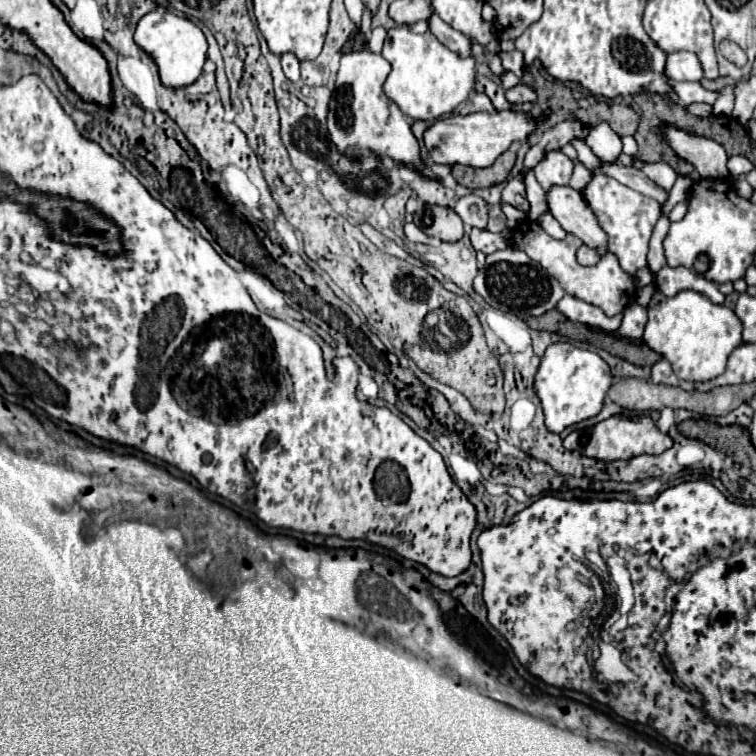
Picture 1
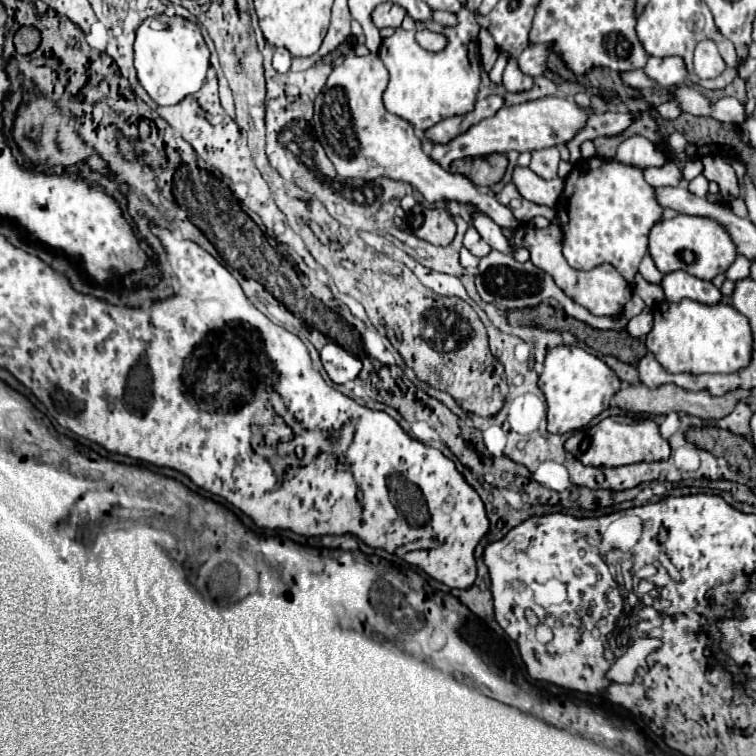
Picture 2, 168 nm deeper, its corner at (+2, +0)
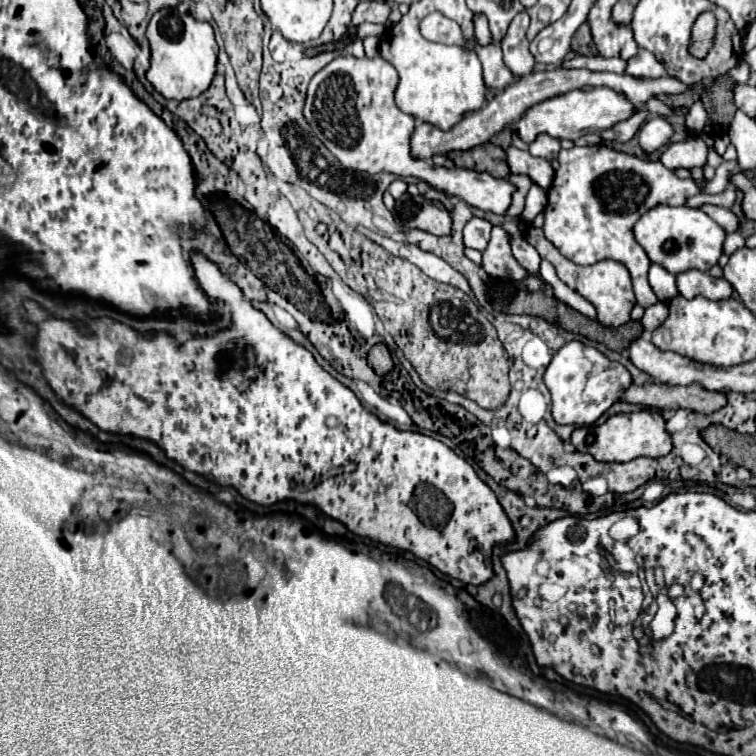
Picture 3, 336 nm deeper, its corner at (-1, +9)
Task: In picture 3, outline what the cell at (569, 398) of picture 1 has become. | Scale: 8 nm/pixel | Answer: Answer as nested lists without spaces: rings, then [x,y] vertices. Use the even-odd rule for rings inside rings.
[[[578,340],[564,344],[546,368],[546,388],[552,396],[552,416],[556,424],[594,424],[612,404],[616,404],[622,392],[632,384],[630,372],[620,364],[608,360],[602,352],[586,346]]]

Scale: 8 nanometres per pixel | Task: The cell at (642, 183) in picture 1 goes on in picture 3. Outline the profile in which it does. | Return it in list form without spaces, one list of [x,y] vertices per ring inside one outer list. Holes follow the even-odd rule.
[[[710,204],[702,206],[702,210],[704,210],[712,220],[716,220],[726,232],[734,232],[734,230],[738,230],[738,218],[736,218],[730,210],[720,208],[720,206],[710,206]]]

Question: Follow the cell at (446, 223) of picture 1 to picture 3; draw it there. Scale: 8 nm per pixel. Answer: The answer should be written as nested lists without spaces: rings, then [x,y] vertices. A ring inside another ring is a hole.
[[[424,200],[418,214],[406,220],[406,228],[420,228],[424,232],[430,232],[434,236],[446,236],[452,230],[452,220],[448,210],[442,204],[432,204],[430,200]]]

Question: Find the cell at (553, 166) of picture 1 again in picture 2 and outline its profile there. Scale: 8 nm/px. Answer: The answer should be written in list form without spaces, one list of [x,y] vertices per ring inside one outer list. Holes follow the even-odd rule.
[[[545,147],[541,151],[531,153],[531,165],[529,169],[537,173],[541,179],[555,179],[557,177],[557,165],[559,165],[559,149],[557,147]]]

